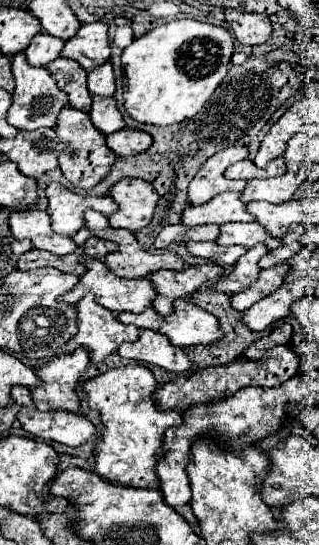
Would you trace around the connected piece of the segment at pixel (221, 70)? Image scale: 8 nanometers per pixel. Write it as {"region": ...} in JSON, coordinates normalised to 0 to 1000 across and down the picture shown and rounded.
{"region":[[[545,35],[483,50],[476,57],[420,72],[420,79],[408,79],[408,86],[382,94],[382,123],[395,141],[389,196],[401,211],[433,226],[470,226],[470,229],[539,229],[602,218],[708,141],[727,97],[734,97],[734,75],[702,50],[652,46],[614,35]]]}

